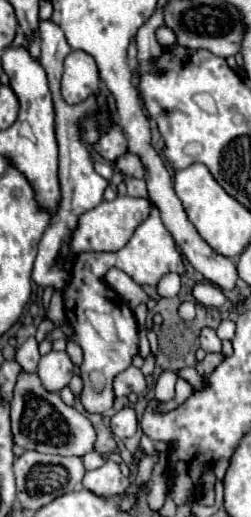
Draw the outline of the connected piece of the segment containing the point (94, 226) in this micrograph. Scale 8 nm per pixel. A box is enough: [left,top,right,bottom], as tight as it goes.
[66,195,152,261]

